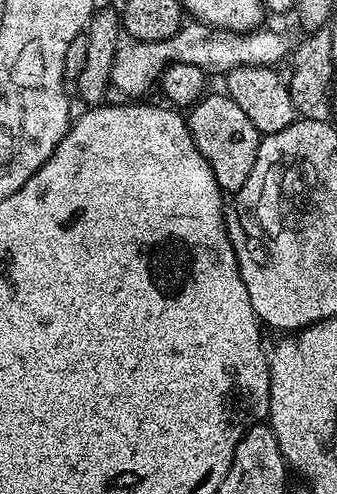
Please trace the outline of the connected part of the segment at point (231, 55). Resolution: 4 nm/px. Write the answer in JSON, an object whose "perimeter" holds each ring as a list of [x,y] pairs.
{"perimeter":[[[201,22],[183,23],[182,28],[172,38],[160,42],[126,42],[121,45],[112,62],[111,83],[115,89],[123,92],[126,98],[142,98],[150,87],[157,85],[162,71],[170,64],[188,62],[188,66],[200,66],[207,74],[227,74],[236,67],[278,66],[288,56],[286,40],[278,32],[255,30],[253,32],[229,32],[223,28],[213,28]]]}

